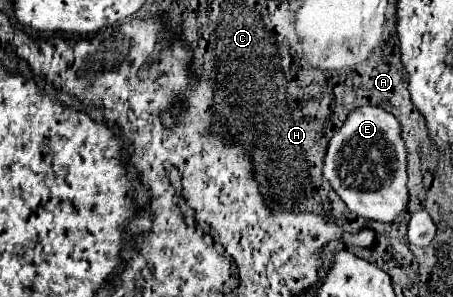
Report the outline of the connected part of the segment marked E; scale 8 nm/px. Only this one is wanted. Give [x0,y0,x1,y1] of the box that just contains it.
[324,107,408,223]

